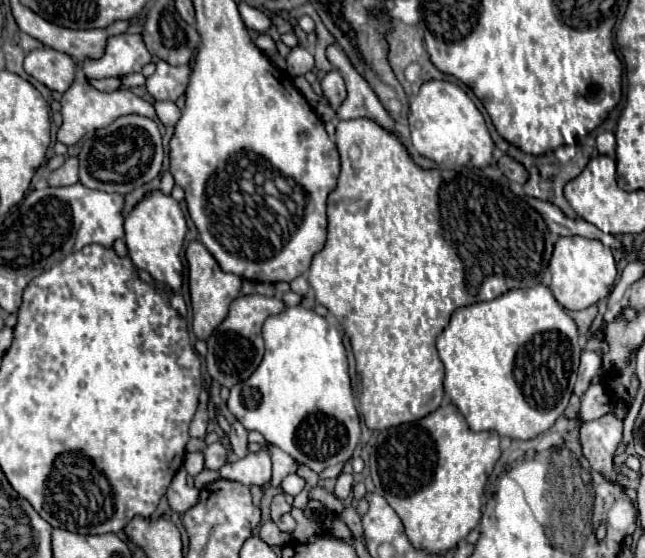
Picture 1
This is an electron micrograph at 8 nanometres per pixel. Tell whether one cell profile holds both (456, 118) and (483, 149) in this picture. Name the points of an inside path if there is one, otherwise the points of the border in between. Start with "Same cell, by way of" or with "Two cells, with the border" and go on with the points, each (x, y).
Same cell, by way of (471, 137)

